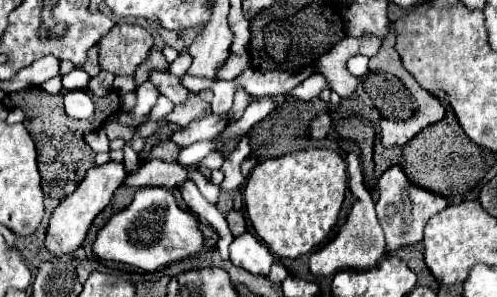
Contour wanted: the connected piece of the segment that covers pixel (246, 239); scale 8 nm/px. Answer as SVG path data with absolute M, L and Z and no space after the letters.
M253 232L237 236L231 242L229 252L231 252L231 262L235 266L241 266L253 274L269 274L269 268L273 264L273 254L265 246L265 242L261 242Z

